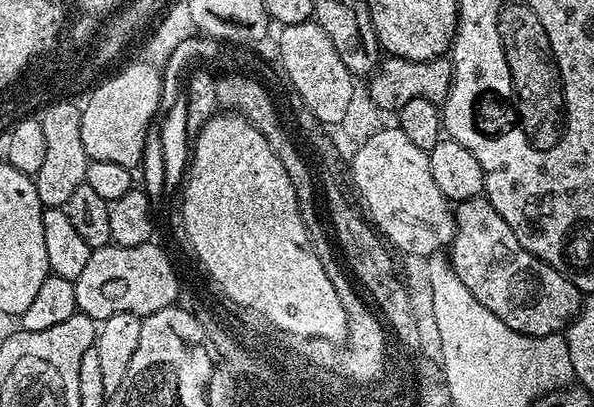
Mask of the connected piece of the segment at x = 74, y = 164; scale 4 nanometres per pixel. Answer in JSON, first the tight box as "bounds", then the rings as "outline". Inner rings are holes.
{"bounds":[33,102,88,208],"outline":[[[55,102],[48,108],[44,114],[41,114],[39,123],[45,132],[45,160],[41,164],[41,172],[37,172],[33,177],[37,196],[45,208],[63,208],[66,207],[69,196],[80,186],[82,182],[87,181],[88,156],[85,152],[85,143],[81,141],[81,116],[80,107],[74,106],[71,102]]]}

